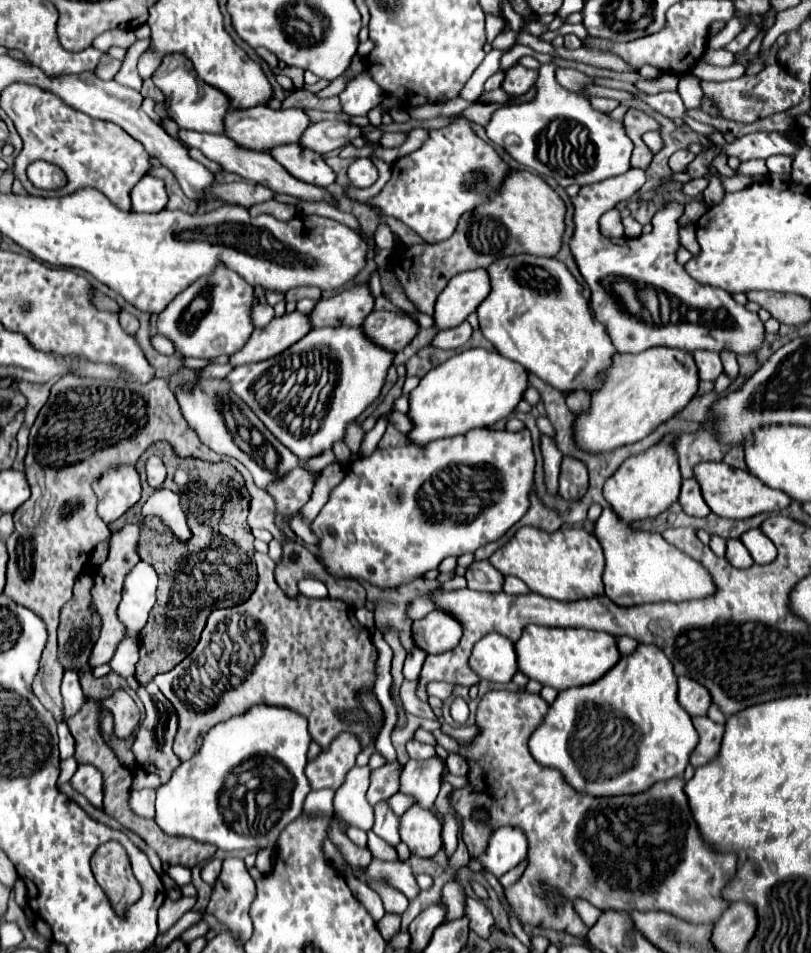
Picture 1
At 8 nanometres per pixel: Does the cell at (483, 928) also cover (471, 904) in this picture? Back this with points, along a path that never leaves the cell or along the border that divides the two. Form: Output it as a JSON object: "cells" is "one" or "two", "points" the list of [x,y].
{"cells":"one","points":[[478,916]]}

